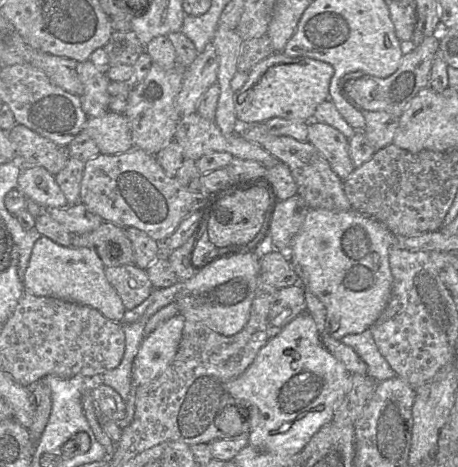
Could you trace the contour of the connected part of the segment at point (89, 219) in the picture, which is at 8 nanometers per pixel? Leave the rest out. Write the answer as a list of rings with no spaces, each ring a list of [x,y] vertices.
[[[80,201],[62,208],[47,208],[45,211],[72,234],[91,232],[104,222]]]

